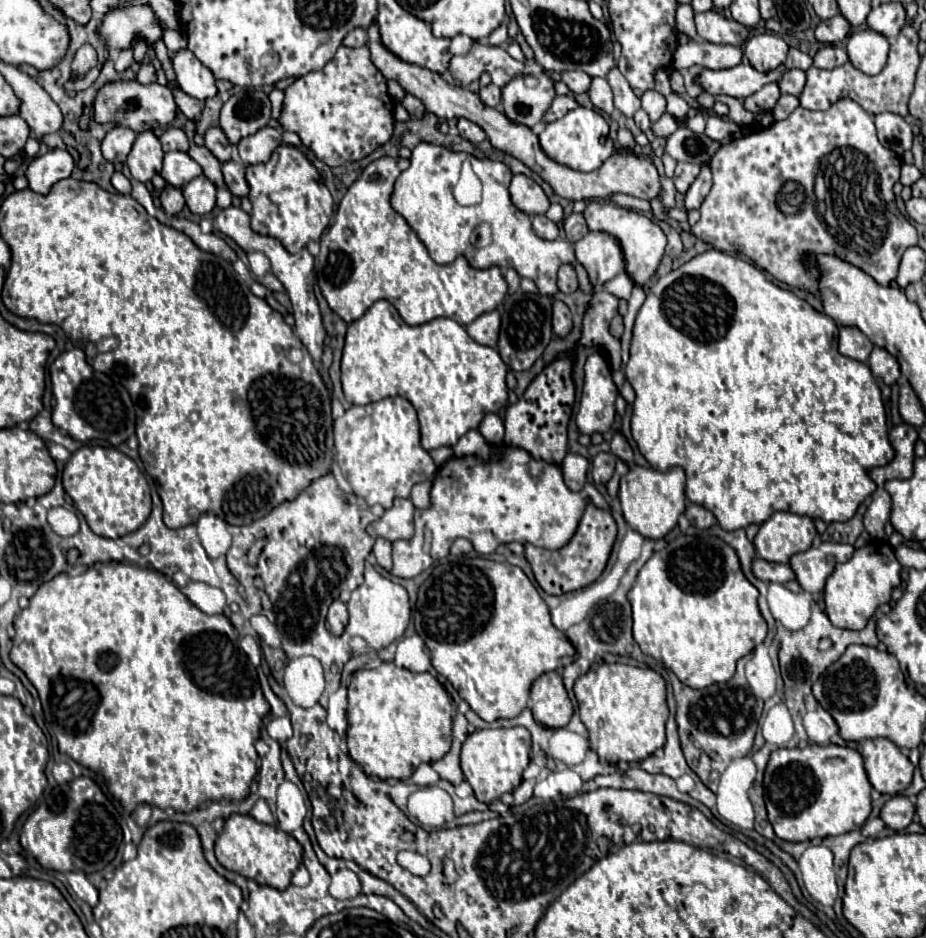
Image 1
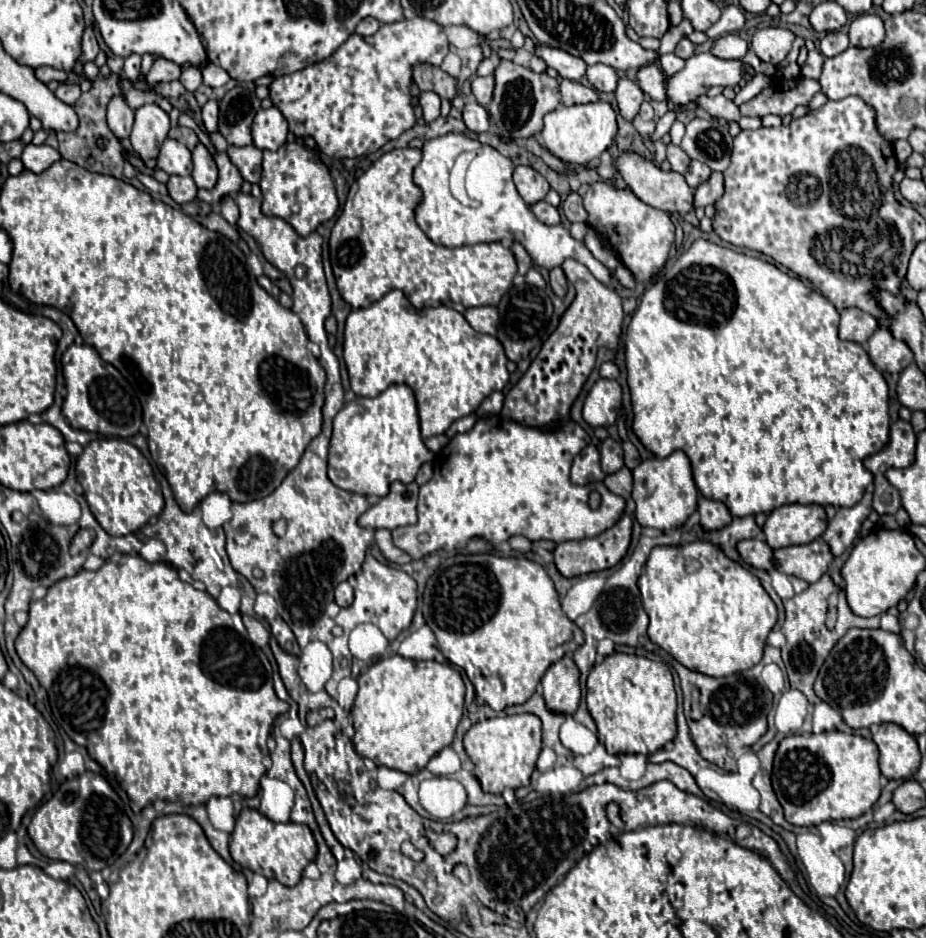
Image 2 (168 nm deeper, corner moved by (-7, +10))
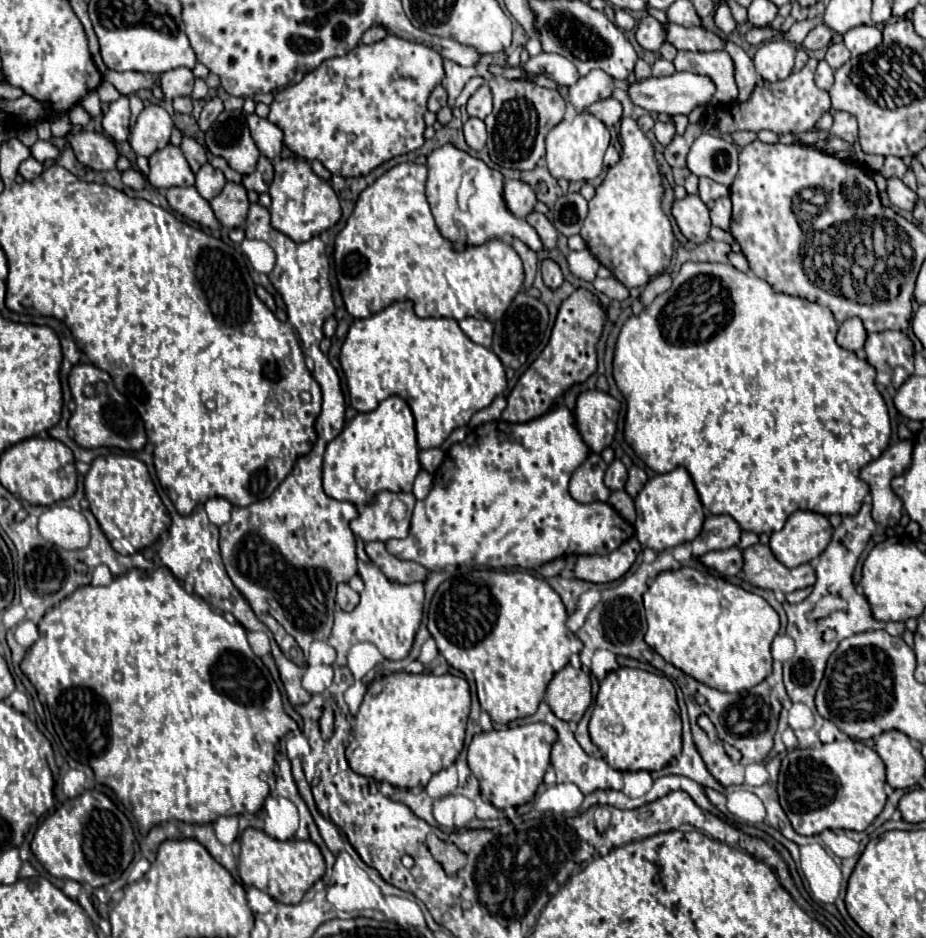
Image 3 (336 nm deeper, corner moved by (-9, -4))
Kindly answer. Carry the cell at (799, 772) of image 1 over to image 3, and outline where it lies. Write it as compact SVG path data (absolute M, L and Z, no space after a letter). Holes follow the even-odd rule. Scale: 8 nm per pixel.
M836 740L818 748L792 750L782 760L778 776L780 806L792 828L802 836L824 830L866 830L887 801L886 768L882 758L858 740Z

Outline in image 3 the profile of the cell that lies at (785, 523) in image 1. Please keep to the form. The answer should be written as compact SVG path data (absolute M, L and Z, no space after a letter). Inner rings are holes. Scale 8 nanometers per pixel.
M798 510L782 530L772 532L770 548L774 556L788 568L806 564L820 556L832 538L832 526L826 516Z

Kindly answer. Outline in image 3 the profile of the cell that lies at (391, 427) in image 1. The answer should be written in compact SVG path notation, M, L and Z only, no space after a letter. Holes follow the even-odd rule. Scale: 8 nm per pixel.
M390 396L380 402L380 406L366 414L356 414L336 436L324 454L324 492L334 500L352 502L356 506L372 504L374 496L382 490L390 492L412 492L412 482L420 472L418 460L418 444L414 430L414 416L408 404L400 396Z

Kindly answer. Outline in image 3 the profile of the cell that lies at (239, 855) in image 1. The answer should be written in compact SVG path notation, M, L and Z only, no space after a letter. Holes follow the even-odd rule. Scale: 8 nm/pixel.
M246 828L240 836L238 874L246 886L254 886L282 904L298 904L306 890L322 878L326 866L320 848L310 840L272 840L266 832Z

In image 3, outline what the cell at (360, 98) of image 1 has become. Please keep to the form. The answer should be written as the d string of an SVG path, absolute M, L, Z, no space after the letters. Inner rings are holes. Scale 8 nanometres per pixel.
M386 36L384 40L380 40L376 44L370 44L370 46L368 44L358 44L346 56L342 56L342 58L331 58L322 62L316 70L312 70L310 74L306 74L302 82L276 92L274 94L274 102L270 104L268 120L272 124L276 124L276 126L282 128L282 132L284 132L284 144L294 154L298 154L298 156L302 156L306 160L320 160L326 170L330 170L332 174L338 174L338 176L366 176L370 170L374 170L382 162L394 158L398 154L414 152L414 150L418 150L424 144L424 118L422 116L426 112L426 100L428 100L432 88L438 86L442 82L442 78L444 78L444 66L442 66L442 62L444 62L442 56L434 48L428 48L424 44L416 44L416 42L398 38L398 36Z

